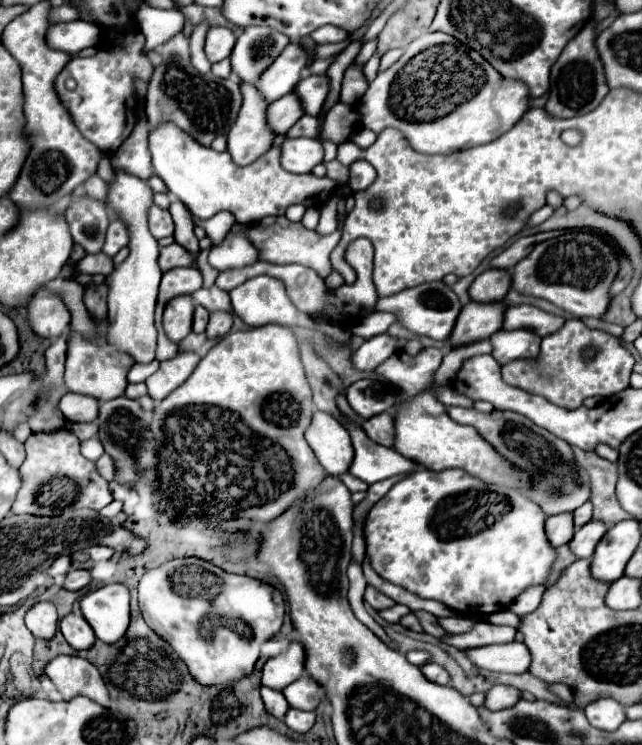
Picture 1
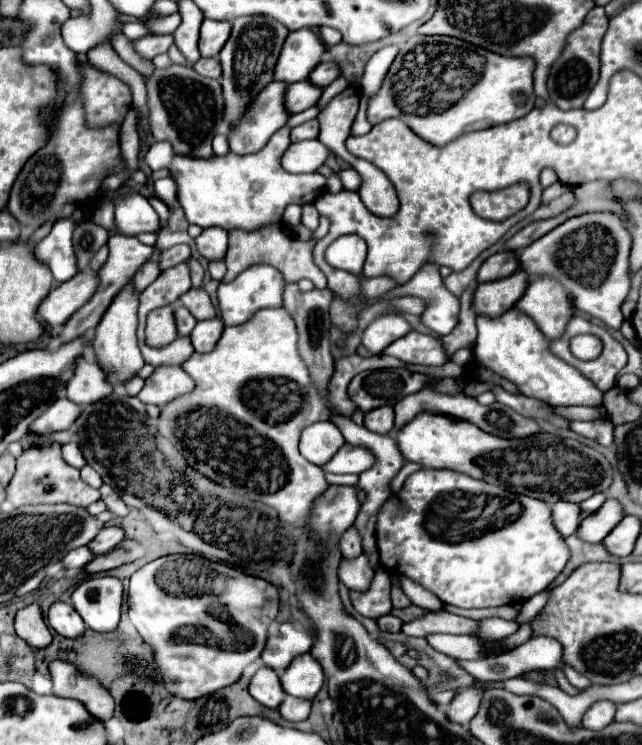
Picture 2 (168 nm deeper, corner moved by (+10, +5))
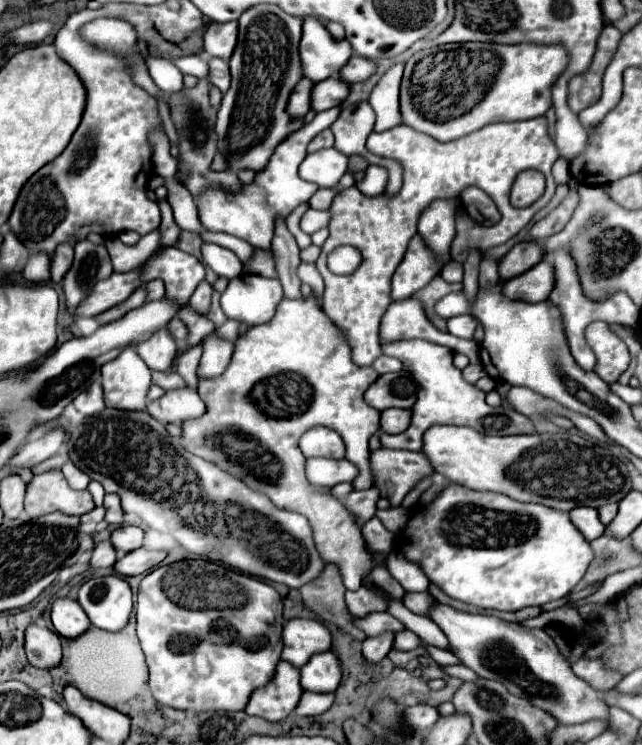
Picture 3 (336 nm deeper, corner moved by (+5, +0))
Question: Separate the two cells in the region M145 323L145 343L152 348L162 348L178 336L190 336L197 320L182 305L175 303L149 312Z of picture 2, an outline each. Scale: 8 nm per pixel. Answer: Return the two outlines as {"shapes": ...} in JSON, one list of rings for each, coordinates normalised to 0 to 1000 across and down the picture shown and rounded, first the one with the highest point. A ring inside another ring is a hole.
{"shapes":[[[[276,405],[268,412],[277,450],[280,452],[296,451],[302,438],[305,438],[307,430],[304,430],[299,420],[283,407]]],[[[266,409],[232,419],[226,434],[226,460],[237,467],[262,464],[277,454],[274,431]]]]}

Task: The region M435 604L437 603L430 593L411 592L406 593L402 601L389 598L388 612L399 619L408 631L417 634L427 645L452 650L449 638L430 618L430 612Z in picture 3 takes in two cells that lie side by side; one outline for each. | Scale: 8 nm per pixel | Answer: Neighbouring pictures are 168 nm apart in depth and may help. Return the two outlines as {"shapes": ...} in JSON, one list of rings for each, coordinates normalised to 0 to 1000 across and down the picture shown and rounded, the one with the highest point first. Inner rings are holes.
{"shapes":[[[[667,795],[632,796],[626,809],[639,820],[639,823],[667,830],[670,830],[670,821],[674,815],[681,811],[678,804]]],[[[607,803],[604,821],[612,824],[617,831],[621,831],[636,847],[650,851],[657,862],[665,866],[682,868],[682,871],[704,872],[699,856],[693,854],[693,850],[671,830],[639,823],[626,807],[615,807]]]]}

